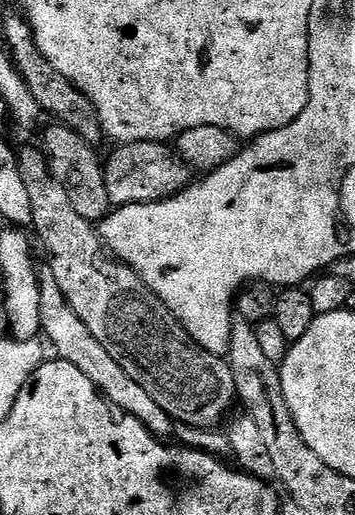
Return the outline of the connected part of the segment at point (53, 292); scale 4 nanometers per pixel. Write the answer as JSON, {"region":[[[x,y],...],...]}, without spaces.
{"region":[[[47,263],[38,266],[37,276],[40,325],[44,338],[55,349],[54,354],[68,364],[75,365],[75,369],[79,369],[79,373],[83,373],[83,377],[87,377],[87,381],[91,381],[91,385],[95,385],[116,410],[126,411],[155,436],[172,436],[169,434],[175,430],[173,418],[163,413],[163,409],[159,409],[159,404],[111,358],[111,353],[107,353],[107,349],[103,349],[103,345],[99,345],[95,337],[91,337],[91,329],[87,329],[87,325],[83,325],[83,321],[75,316],[75,311],[67,304],[62,289],[56,283],[55,273],[52,273]]]}

